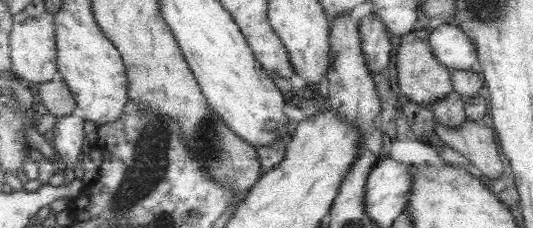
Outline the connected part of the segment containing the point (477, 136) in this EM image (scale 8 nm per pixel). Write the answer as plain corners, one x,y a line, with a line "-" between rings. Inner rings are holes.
466,120
459,128
447,128
436,122
436,133
444,146
462,154
485,176
496,180
502,175
504,162
492,127

